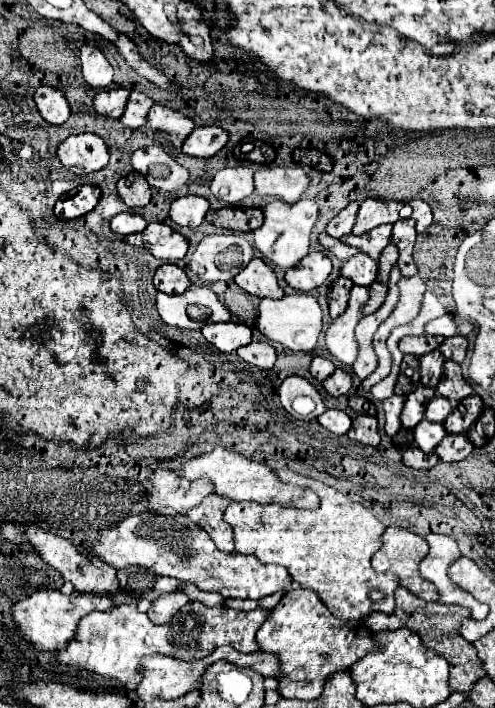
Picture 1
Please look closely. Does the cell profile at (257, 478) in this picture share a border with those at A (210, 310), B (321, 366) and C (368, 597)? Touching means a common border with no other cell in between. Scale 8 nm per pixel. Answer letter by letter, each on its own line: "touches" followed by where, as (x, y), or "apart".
A: apart
B: apart
C: touches (281, 504)

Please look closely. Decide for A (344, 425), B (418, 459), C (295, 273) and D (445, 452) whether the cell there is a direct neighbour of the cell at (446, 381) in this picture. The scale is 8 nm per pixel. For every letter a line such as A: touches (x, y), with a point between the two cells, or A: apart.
A: apart
B: apart
C: apart
D: apart

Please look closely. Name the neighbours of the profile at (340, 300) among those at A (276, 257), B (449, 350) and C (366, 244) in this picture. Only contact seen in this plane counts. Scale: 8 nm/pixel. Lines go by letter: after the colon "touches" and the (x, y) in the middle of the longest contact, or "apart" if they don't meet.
A: apart
B: apart
C: apart

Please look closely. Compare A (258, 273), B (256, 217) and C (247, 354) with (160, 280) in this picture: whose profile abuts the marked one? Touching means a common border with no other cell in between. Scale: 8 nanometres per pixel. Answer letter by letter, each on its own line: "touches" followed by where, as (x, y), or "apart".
A: apart
B: apart
C: apart

